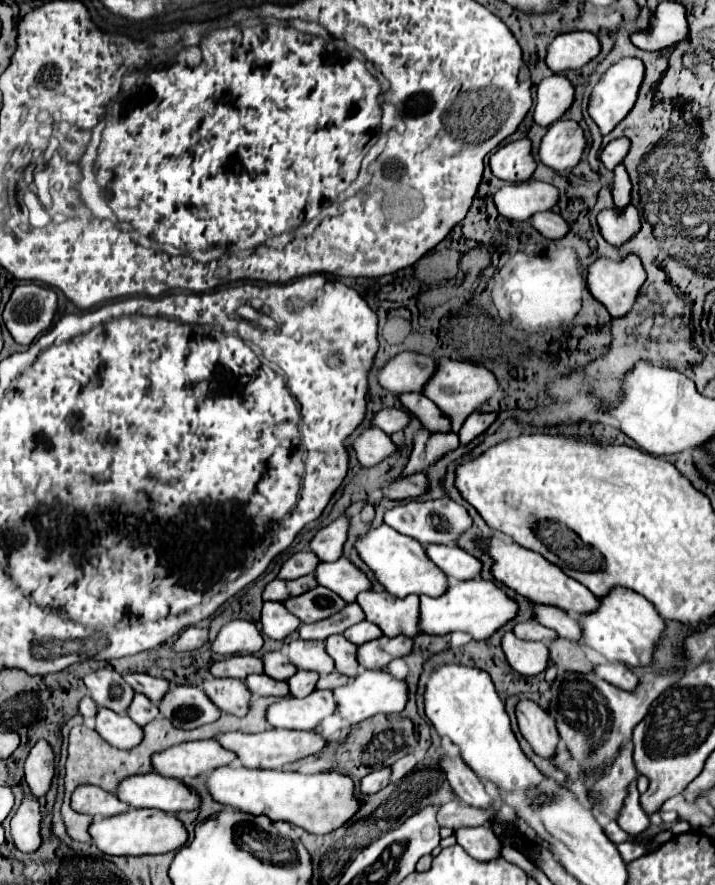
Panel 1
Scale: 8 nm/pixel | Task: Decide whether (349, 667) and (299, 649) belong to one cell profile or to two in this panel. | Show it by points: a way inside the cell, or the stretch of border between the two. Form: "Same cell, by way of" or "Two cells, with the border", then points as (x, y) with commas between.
Two cells, with the border (324, 641), (327, 654), (329, 654), (329, 656), (331, 656), (331, 658), (333, 659), (334, 671)

